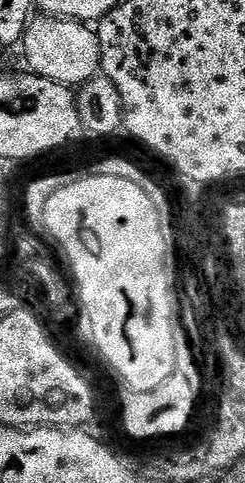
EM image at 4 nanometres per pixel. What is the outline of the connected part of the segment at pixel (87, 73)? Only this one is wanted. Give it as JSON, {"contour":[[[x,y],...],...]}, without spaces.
{"contour":[[[52,17],[34,18],[25,30],[23,48],[25,47],[25,63],[32,74],[50,79],[56,83],[63,83],[73,89],[85,83],[88,79],[94,79],[101,71],[101,50],[97,40],[97,32],[92,26],[78,23],[76,19],[54,19]]]}

